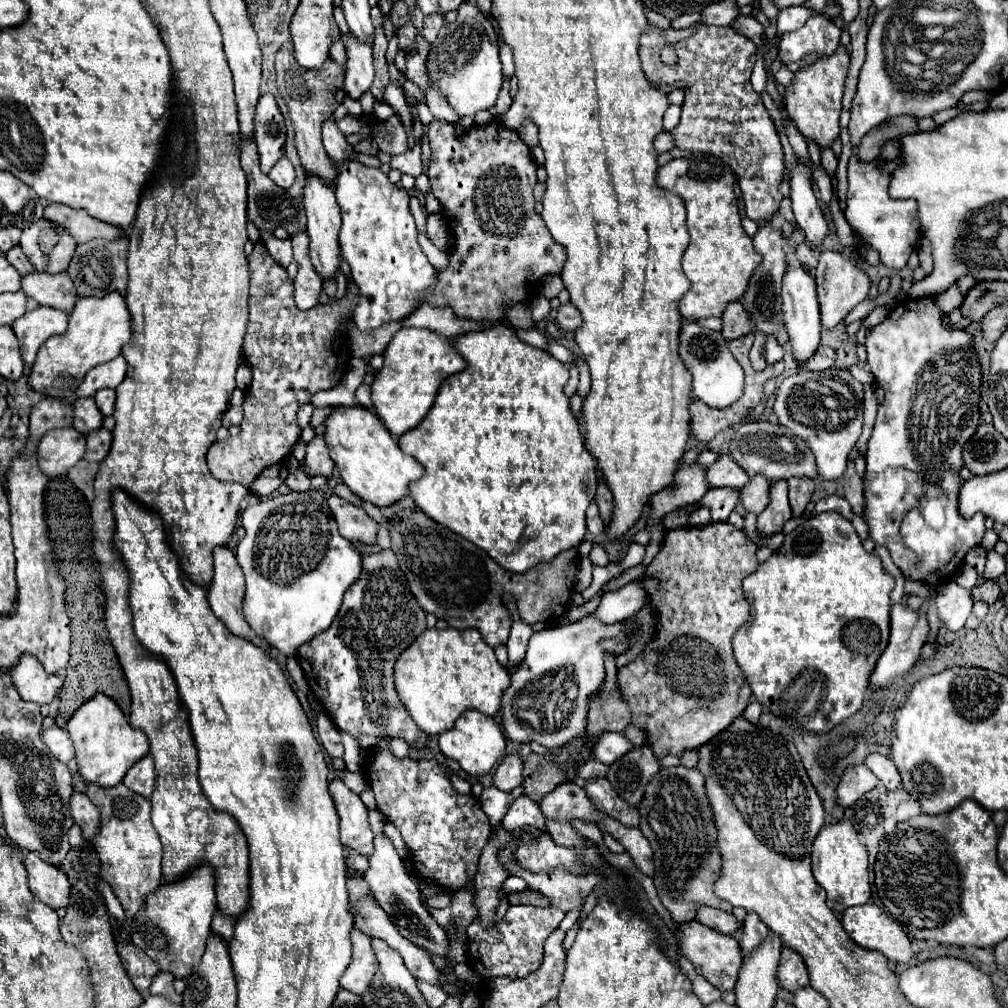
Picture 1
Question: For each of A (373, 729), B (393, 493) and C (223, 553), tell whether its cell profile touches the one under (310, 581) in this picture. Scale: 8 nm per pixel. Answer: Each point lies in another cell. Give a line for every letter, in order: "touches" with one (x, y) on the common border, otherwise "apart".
A: touches (337, 611)
B: apart
C: touches (243, 603)

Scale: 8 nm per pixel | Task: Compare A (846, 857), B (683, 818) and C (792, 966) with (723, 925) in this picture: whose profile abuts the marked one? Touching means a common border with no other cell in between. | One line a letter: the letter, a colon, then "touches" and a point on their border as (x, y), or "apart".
A: apart
B: touches (712, 907)
C: apart

